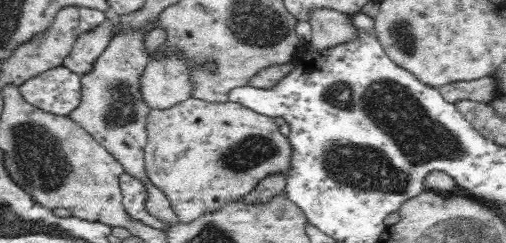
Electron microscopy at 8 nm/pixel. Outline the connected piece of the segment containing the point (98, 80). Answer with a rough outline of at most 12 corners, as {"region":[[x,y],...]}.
{"region":[[142,30],[112,38],[67,116],[146,185],[146,211],[179,220],[144,167],[151,108]]}

